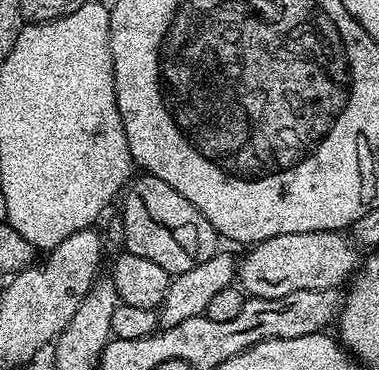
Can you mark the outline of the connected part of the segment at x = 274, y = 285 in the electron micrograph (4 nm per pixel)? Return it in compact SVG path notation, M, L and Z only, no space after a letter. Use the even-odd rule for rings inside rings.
M339 231L286 233L251 244L245 250L248 252L244 259L242 255L239 260L236 279L245 296L253 299L286 297L286 293L298 293L302 289L330 291L339 288L339 283L343 284L357 270L362 255L356 250L357 244Z

